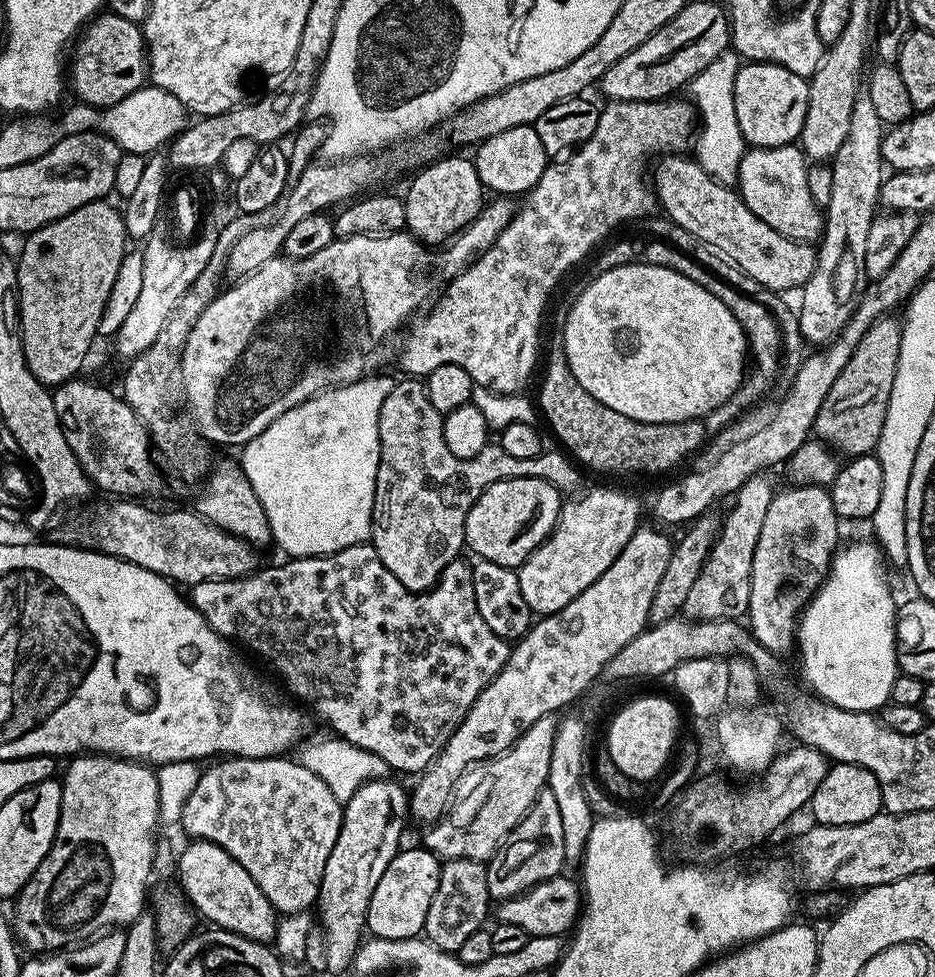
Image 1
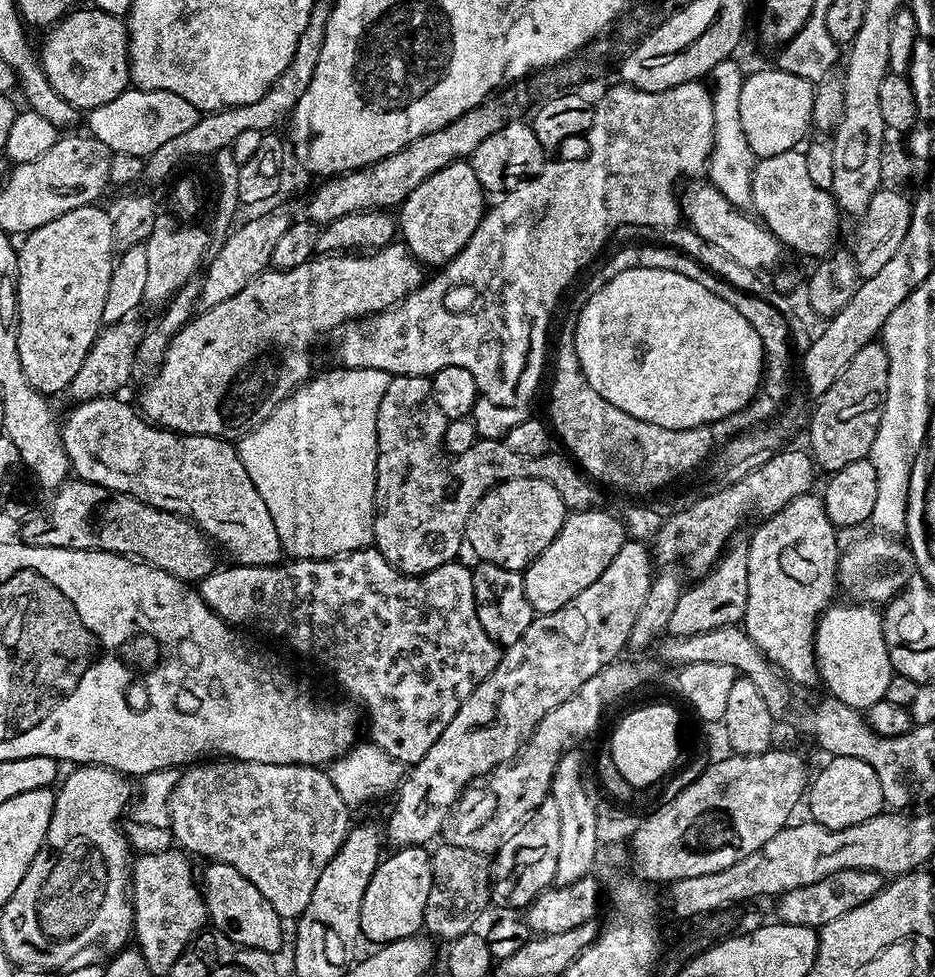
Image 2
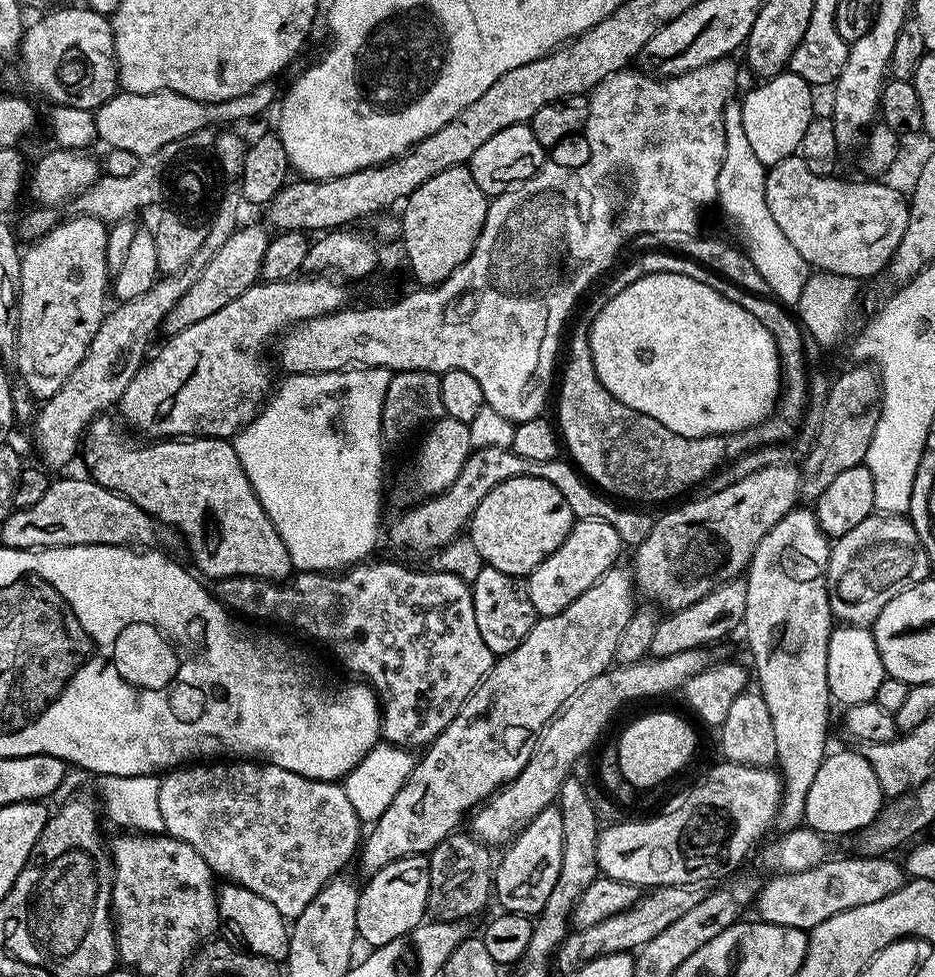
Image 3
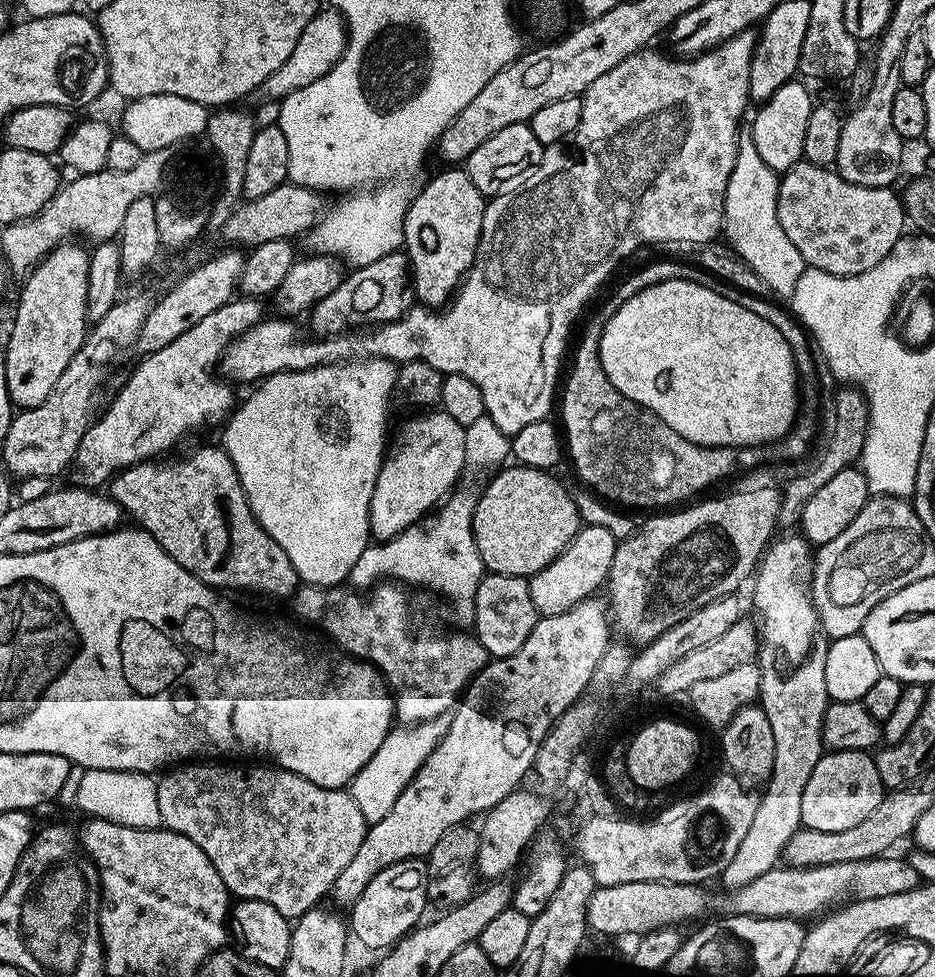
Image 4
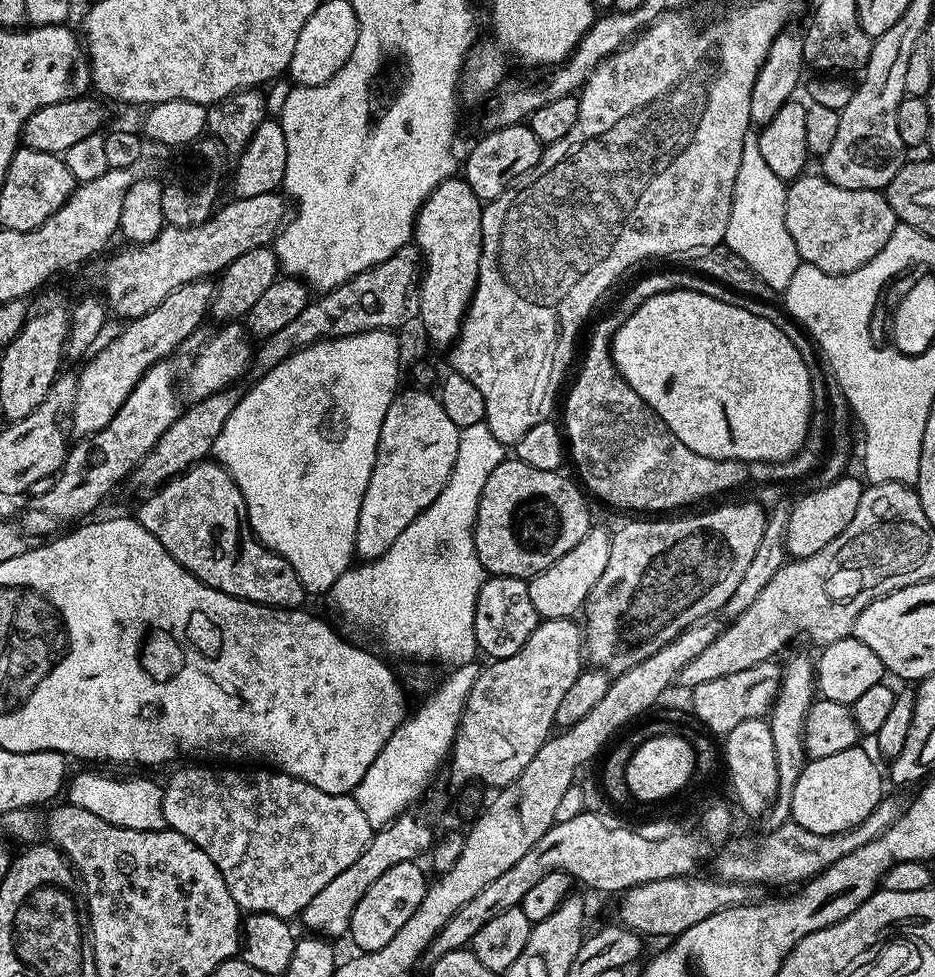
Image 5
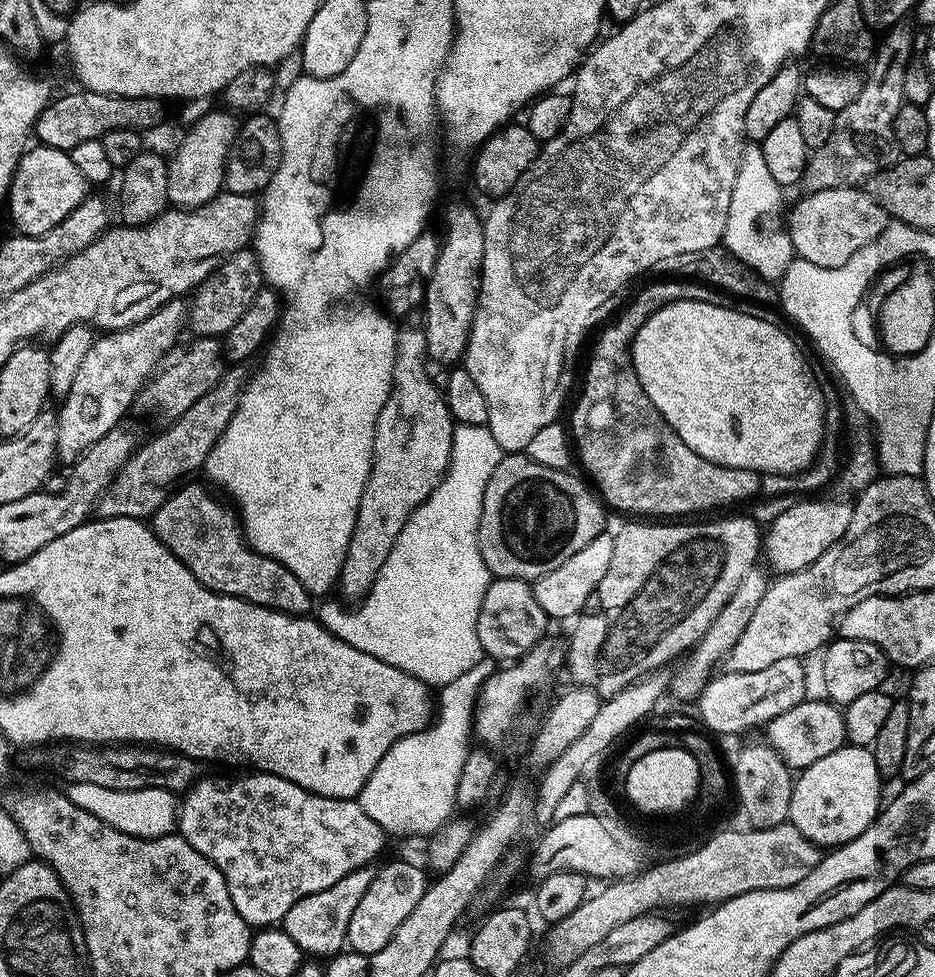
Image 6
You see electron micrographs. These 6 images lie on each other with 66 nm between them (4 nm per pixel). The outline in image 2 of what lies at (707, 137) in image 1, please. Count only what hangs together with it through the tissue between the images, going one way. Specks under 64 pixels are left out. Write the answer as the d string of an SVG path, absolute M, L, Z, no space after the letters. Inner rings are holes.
M736 58L718 62L710 75L712 101L714 102L714 142L706 169L707 179L736 208L744 210L752 203L752 169L757 157L752 155L750 142L742 131L742 114L738 114L738 98L742 94L745 69L740 69Z

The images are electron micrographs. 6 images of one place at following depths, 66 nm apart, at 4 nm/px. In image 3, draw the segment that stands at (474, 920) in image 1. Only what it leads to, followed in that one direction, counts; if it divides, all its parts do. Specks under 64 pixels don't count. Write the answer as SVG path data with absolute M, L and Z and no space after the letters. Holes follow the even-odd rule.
M457 830L448 836L438 846L434 846L432 852L427 853L428 873L430 874L430 890L428 891L427 915L432 920L459 920L467 921L467 916L472 916L475 912L480 912L484 908L484 903L490 900L494 892L494 856L490 853L489 845L481 844L475 836L465 834Z

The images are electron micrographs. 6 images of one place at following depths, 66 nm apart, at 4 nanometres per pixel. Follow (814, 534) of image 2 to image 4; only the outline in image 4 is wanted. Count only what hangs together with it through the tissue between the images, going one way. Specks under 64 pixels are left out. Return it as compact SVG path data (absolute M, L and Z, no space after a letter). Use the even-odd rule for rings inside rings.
M777 535L764 549L756 565L752 584L752 604L756 607L755 619L758 621L760 650L758 663L762 682L758 707L770 721L770 730L774 730L774 770L766 781L768 789L764 797L759 797L754 822L750 822L750 830L746 838L742 838L742 846L738 846L738 854L724 867L722 880L729 889L746 886L746 882L754 882L771 868L777 867L784 853L784 846L793 834L802 826L802 793L806 790L806 782L810 782L810 774L814 774L814 766L818 766L820 757L826 749L822 738L822 722L830 703L830 685L828 682L828 646L829 637L825 636L820 624L820 615L812 605L812 593L809 585L800 577L800 572L807 573L814 560L814 552L803 535Z

